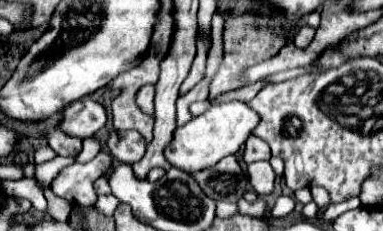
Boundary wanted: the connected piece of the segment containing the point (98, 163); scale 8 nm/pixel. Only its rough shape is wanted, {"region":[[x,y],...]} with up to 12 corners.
{"region":[[111,154],[71,164],[51,190],[79,206],[93,206],[93,182],[111,168]]}

